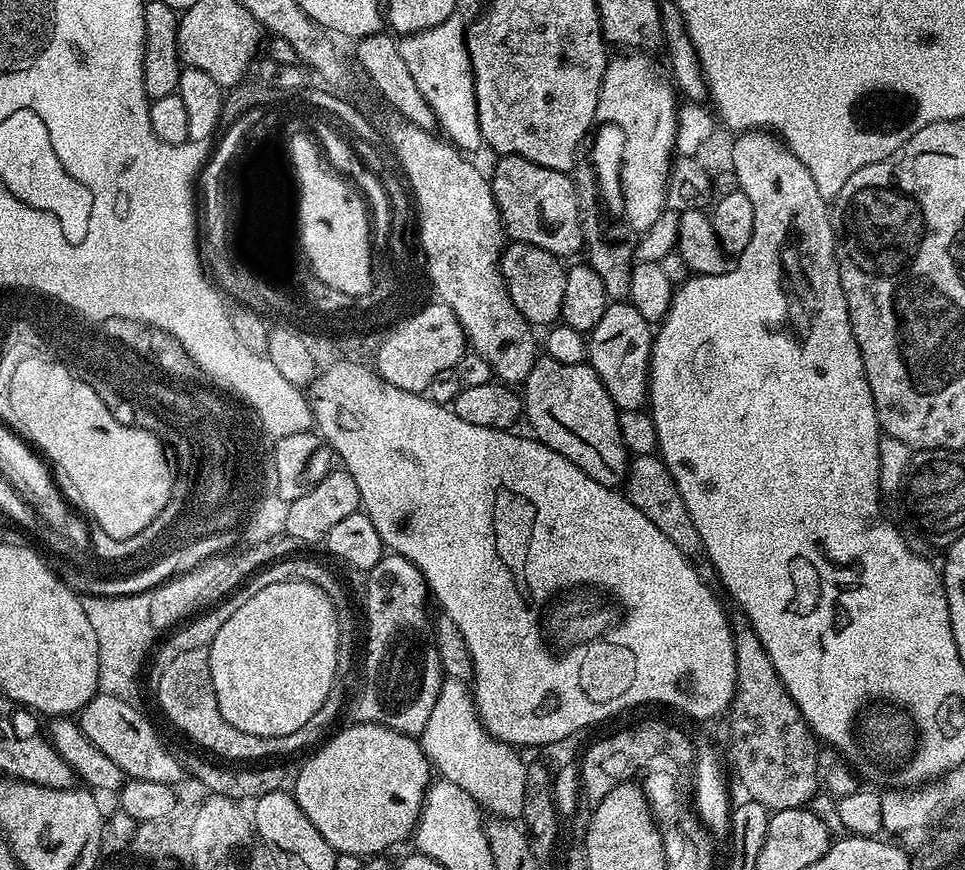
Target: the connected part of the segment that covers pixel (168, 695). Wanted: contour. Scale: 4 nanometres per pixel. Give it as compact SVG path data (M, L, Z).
M207 651L188 652L188 658L184 658L184 668L170 667L170 670L167 671L168 682L161 682L157 679L154 684L156 700L160 703L165 718L182 735L189 736L198 747L205 748L206 751L213 752L216 756L221 756L221 758L216 758L224 762L236 762L232 760L264 762L269 758L291 757L288 756L291 752L300 752L303 748L311 749L325 735L323 732L335 722L336 715L340 712L339 691L334 690L326 698L326 702L322 702L318 714L314 714L314 718L310 718L310 722L306 722L306 726L294 730L294 734L285 736L246 734L242 730L238 730L238 726L230 726L230 722L226 722L226 718L222 718L222 710L218 710L218 698L214 694Z

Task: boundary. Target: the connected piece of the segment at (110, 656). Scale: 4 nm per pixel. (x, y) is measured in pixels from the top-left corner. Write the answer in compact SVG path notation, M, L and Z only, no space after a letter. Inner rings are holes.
M85 595L82 599L82 610L86 610L86 619L94 630L94 638L98 638L98 682L99 691L106 696L119 700L131 701L136 692L136 675L144 664L144 659L153 651L157 643L158 630L150 622L150 596L94 596Z

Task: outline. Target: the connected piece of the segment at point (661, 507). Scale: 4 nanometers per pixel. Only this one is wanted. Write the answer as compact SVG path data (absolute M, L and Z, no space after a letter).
M659 455L632 456L628 478L622 485L622 491L628 501L638 506L638 510L642 510L642 514L646 514L646 518L650 518L650 522L654 522L654 526L658 526L658 530L662 530L662 534L666 534L666 538L670 538L670 542L674 542L674 546L682 550L684 556L696 558L696 555L701 555L702 545L694 526L694 518L690 518L690 510L686 510L682 494L678 494L678 486Z

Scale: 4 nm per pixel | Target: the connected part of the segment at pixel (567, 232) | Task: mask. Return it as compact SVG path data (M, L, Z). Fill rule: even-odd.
M501 156L495 162L490 183L505 233L517 244L541 248L557 258L579 253L584 247L584 231L575 179L567 172L538 166L521 156Z

